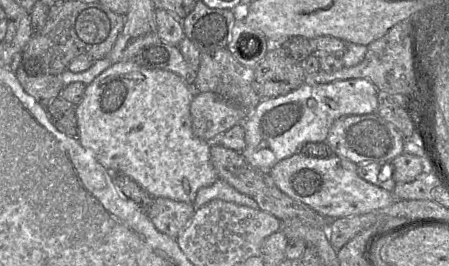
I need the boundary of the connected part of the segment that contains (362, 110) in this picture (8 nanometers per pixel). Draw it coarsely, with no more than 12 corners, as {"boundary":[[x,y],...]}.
{"boundary":[[368,79],[305,82],[263,99],[243,156],[269,173],[337,119],[376,113]]}

